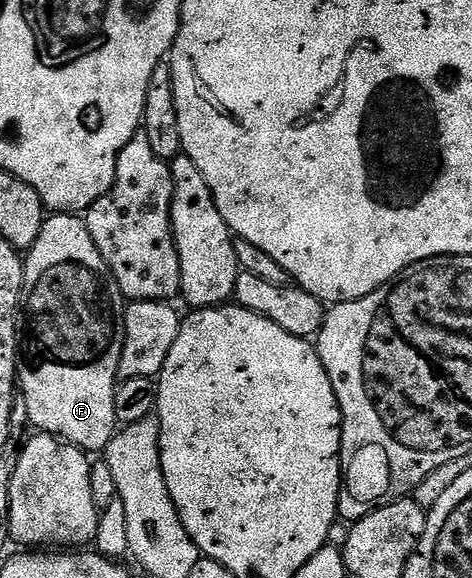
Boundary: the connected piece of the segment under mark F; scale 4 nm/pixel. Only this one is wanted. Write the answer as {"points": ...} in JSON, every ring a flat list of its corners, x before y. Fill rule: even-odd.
{"points":[[49,214,42,225,42,233,38,233,38,241,28,248,23,256,24,261,24,294,22,296,22,326,18,331,18,362,16,374,18,376,18,391,28,410,29,424,37,432,56,436,59,440,72,444,85,453,103,452,110,440,116,436,118,424,114,413,114,397,118,380,120,379,120,358,124,344,124,309,126,300,118,289,118,281,106,265,102,253,98,253,98,245,94,245,94,237,90,237,87,222,80,215]]}

